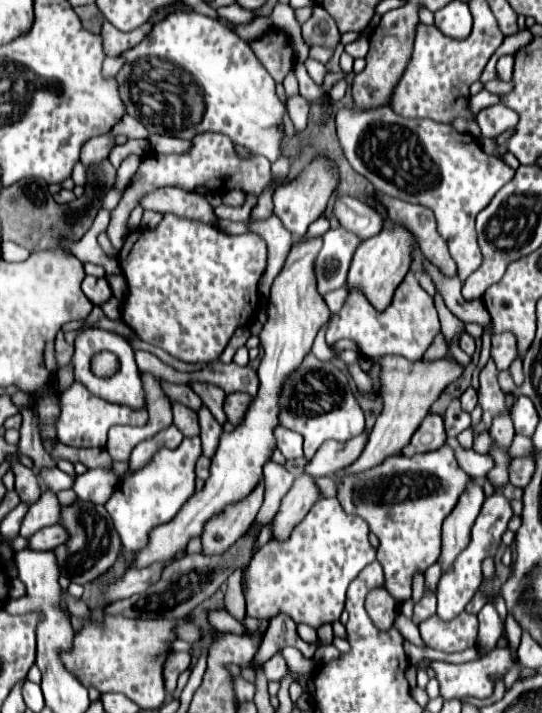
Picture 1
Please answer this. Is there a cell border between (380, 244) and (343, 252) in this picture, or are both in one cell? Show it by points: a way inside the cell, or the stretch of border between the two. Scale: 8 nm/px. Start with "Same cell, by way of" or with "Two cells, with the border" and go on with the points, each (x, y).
Two cells, with the border (346, 286), (348, 272), (354, 254), (357, 252), (359, 245), (362, 243), (362, 240)

